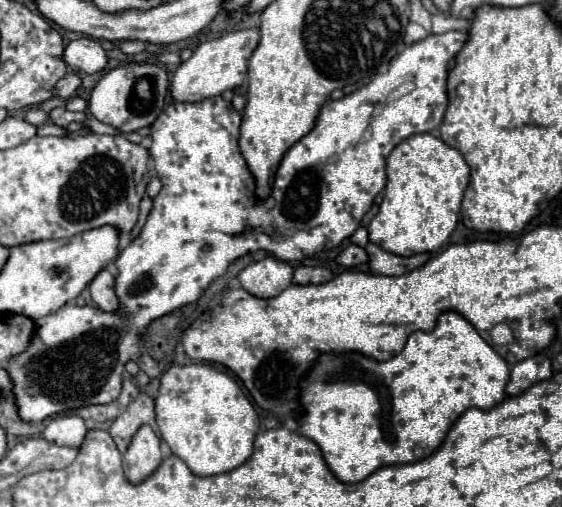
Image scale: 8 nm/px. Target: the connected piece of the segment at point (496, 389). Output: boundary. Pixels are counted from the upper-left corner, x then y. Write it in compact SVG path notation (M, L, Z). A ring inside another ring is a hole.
M443 312L437 320L437 326L433 332L413 332L403 348L401 354L397 354L395 358L387 360L387 362L377 362L373 358L367 358L363 354L357 352L347 352L347 354L321 354L315 368L303 378L301 382L301 404L303 404L303 418L299 418L301 424L301 434L307 436L309 440L313 440L321 452L323 458L327 462L327 466L331 468L331 472L345 484L355 484L365 480L369 474L373 474L377 468L381 466L389 466L389 464L407 464L407 462L419 462L427 456L431 456L443 442L445 434L449 432L449 426L455 424L455 420L469 408L481 408L481 410L489 410L493 406L497 406L503 398L505 398L505 384L509 382L509 366L507 362L477 334L477 330L457 312Z

